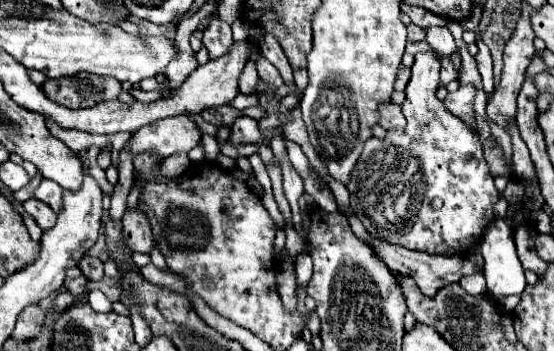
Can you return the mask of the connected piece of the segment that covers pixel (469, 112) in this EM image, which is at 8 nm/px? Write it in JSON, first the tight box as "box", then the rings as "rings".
{"box":[445,85,477,133],"rings":[[[459,85],[459,89],[455,93],[449,93],[445,97],[445,107],[447,107],[447,111],[451,111],[455,117],[459,117],[463,123],[467,123],[477,133],[475,111],[473,111],[475,95],[477,95],[475,85]]]}

